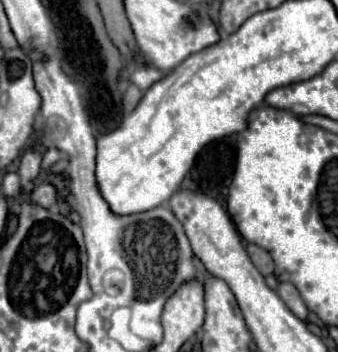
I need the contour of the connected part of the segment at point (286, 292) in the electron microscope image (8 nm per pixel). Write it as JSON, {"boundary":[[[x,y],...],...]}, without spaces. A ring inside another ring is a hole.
{"boundary":[[[280,283],[280,285],[278,285],[278,289],[276,289],[276,293],[280,295],[280,299],[288,305],[288,309],[290,309],[298,319],[306,321],[306,317],[308,317],[306,303],[302,301],[302,297],[300,297],[298,289],[296,289],[292,283]]]}

